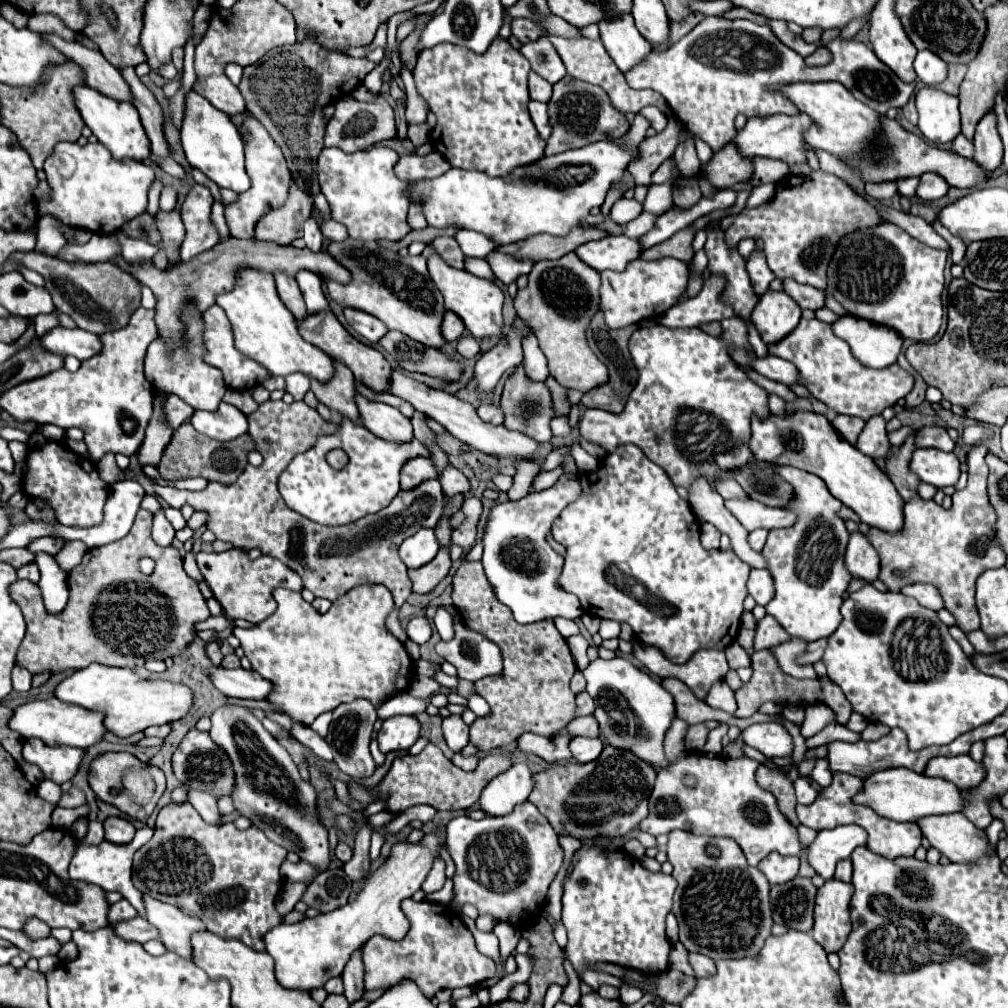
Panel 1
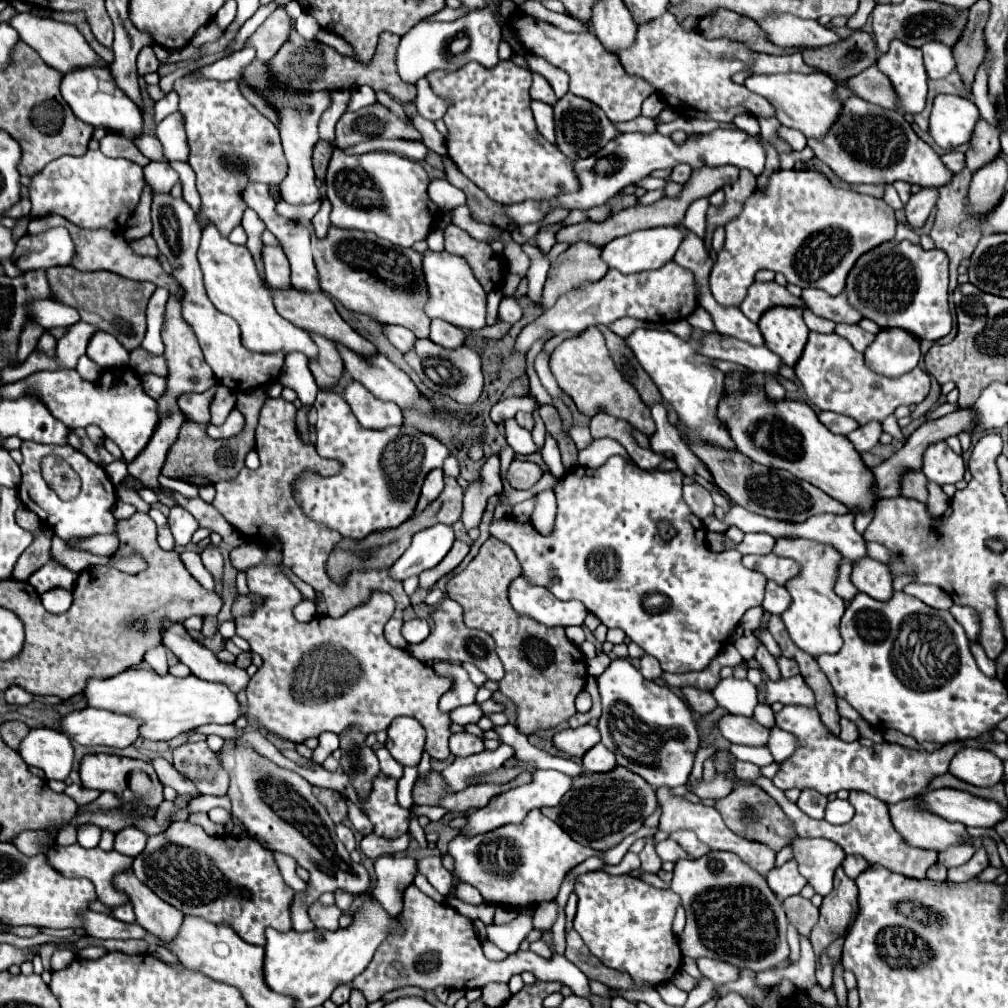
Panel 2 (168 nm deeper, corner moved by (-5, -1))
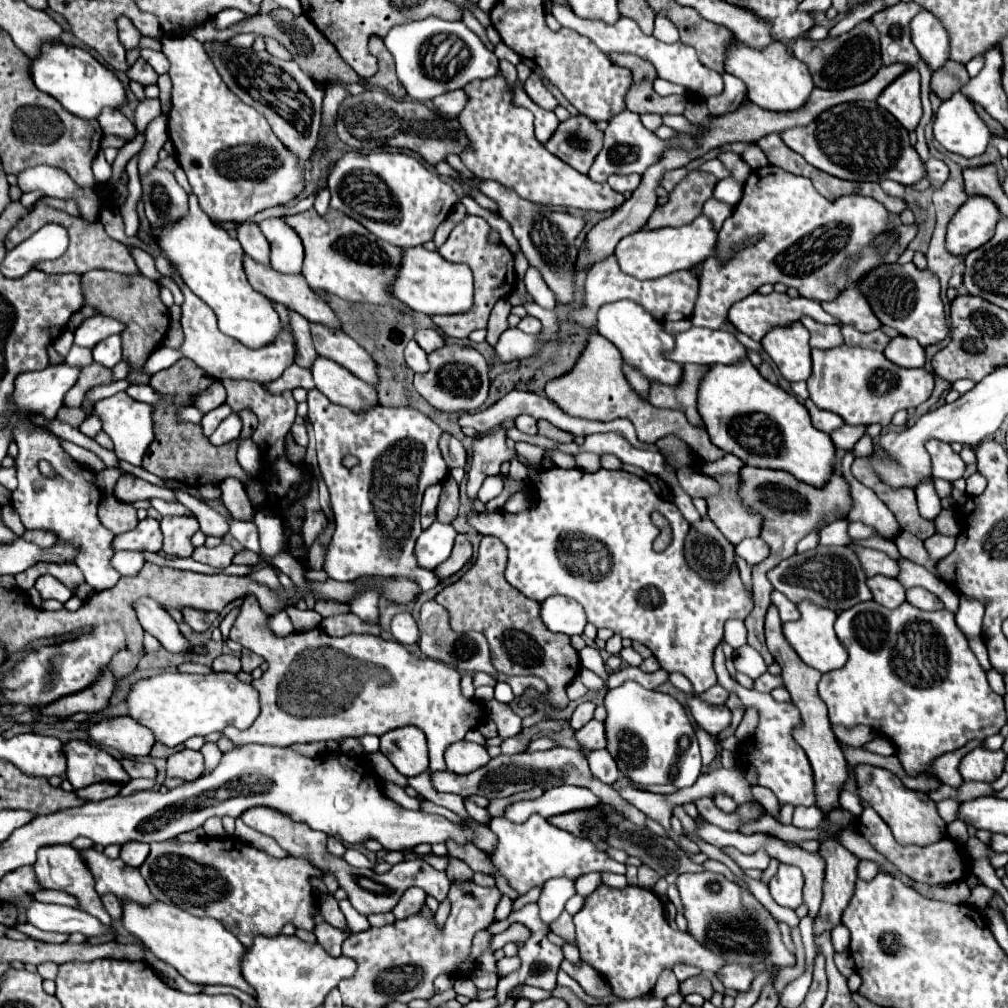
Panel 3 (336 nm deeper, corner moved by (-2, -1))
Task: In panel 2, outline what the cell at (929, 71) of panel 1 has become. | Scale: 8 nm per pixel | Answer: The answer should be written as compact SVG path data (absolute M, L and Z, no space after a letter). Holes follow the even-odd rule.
M926 43L922 47L922 53L924 53L924 67L930 79L948 77L956 67L952 49L944 47L942 43Z

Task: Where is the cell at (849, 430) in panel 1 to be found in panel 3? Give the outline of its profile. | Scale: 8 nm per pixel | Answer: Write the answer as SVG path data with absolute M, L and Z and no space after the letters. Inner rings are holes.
M811 399L805 401L805 407L807 407L809 415L811 415L813 427L817 427L817 429L823 431L823 433L829 433L829 431L833 431L833 429L837 429L837 427L841 427L841 425L845 423L839 415L831 413L831 411L823 411L823 409L819 409Z

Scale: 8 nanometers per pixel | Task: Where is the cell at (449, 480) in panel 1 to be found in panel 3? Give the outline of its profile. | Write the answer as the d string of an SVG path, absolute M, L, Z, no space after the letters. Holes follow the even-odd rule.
M443 433L439 439L439 449L441 449L441 455L443 455L449 469L465 465L465 447L455 437Z

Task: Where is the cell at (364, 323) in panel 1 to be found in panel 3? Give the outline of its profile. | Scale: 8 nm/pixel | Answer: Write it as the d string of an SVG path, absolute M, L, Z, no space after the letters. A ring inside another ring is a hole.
M413 341L407 343L407 349L405 349L405 361L407 361L407 365L409 365L415 373L427 373L427 371L429 371L427 353L421 351L421 347L417 347L417 343L413 343Z

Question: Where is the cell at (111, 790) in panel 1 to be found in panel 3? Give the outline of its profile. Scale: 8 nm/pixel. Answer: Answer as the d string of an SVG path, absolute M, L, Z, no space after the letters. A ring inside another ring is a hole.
M69 741L63 745L63 753L67 759L67 779L71 781L73 789L83 789L97 781L121 785L129 781L129 775L125 775L121 763L97 745Z

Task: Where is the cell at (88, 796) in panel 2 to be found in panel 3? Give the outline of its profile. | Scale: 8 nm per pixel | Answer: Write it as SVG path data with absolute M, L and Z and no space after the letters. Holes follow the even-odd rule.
M101 781L101 783L93 783L93 785L85 787L85 789L79 789L77 795L81 799L87 799L87 801L101 801L101 799L109 799L109 797L119 795L119 791L121 791L121 785Z

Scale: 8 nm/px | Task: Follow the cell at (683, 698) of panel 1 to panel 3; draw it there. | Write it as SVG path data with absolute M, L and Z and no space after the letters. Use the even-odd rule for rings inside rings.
M713 685L709 691L701 693L699 699L711 705L725 705L725 701L729 699L729 691L725 691L721 685Z

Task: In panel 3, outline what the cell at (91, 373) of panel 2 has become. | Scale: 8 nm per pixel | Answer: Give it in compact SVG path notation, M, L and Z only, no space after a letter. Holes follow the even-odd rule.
M71 345L67 357L65 357L65 363L67 365L79 365L79 367L87 367L89 363L93 361L91 357L91 351L89 349L83 349L79 345Z

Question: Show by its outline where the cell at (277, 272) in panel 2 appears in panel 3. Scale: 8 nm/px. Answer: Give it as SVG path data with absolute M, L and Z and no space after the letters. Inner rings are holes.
M243 221L237 225L237 241L241 243L243 251L259 263L269 263L269 243L261 229L253 221Z

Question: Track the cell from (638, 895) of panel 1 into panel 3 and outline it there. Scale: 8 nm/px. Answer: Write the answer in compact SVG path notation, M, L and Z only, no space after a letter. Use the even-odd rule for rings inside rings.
M599 885L573 921L581 961L595 967L619 999L637 999L651 993L661 971L675 963L691 963L705 973L717 973L719 967L727 965L721 955L699 943L693 935L671 929L663 901L643 887L613 889Z

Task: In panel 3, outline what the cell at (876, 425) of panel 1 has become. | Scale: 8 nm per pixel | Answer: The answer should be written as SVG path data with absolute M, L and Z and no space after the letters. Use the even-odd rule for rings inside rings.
M843 425L843 427L839 427L839 429L835 429L835 431L831 431L831 441L833 441L833 445L837 447L837 449L843 449L843 451L849 451L849 449L853 449L853 445L863 437L863 431L865 431L865 427L861 427L861 425Z

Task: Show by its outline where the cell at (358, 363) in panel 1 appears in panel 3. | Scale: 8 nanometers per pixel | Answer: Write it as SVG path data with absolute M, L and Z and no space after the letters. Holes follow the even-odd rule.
M249 255L243 257L243 269L245 269L245 275L249 279L249 283L263 295L267 295L271 301L275 303L283 303L287 309L291 311L297 311L299 315L303 315L307 321L311 323L321 323L321 325L327 325L327 327L333 327L333 329L341 329L339 327L339 321L335 317L335 313L331 311L331 307L315 293L311 291L311 287L307 285L305 277L303 275L285 275L285 273L279 273L275 271L271 265L263 265L263 263L257 263L253 261Z

